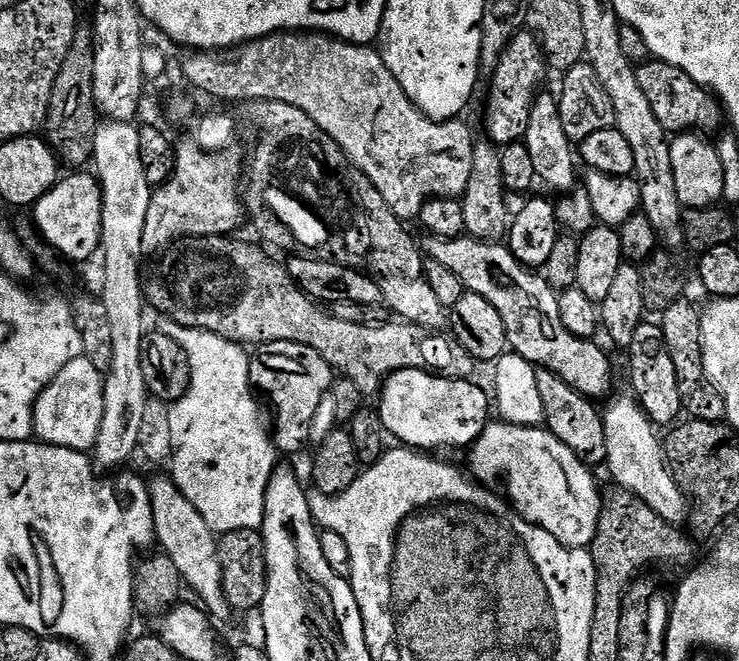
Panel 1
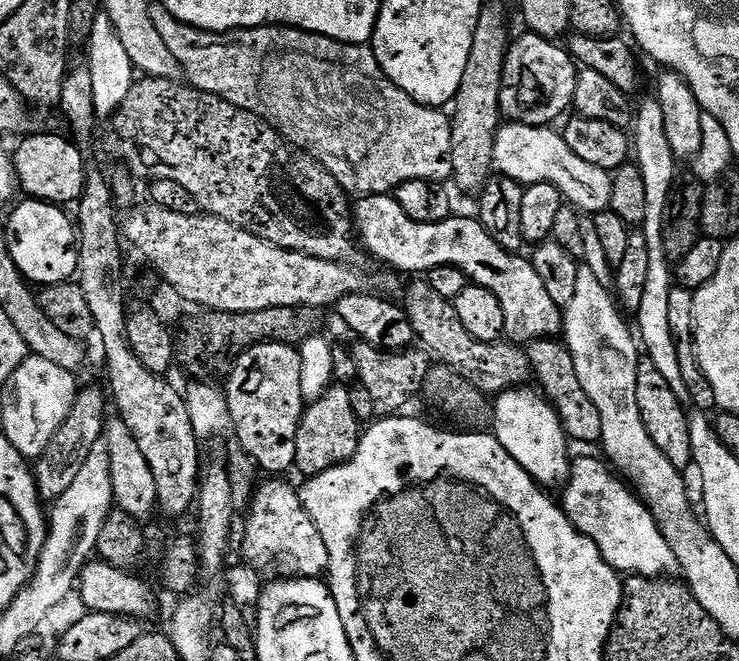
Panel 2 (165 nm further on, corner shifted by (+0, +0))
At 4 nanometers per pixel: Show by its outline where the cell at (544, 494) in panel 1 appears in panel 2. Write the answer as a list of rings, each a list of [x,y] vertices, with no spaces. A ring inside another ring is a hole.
[[[584,456],[577,464],[575,461],[571,465],[570,475],[562,488],[562,507],[570,522],[583,536],[590,537],[604,561],[618,574],[649,578],[679,577],[678,558],[674,550],[670,550],[670,542],[666,542],[647,504],[630,491],[623,479],[613,475],[603,459],[600,460]]]

